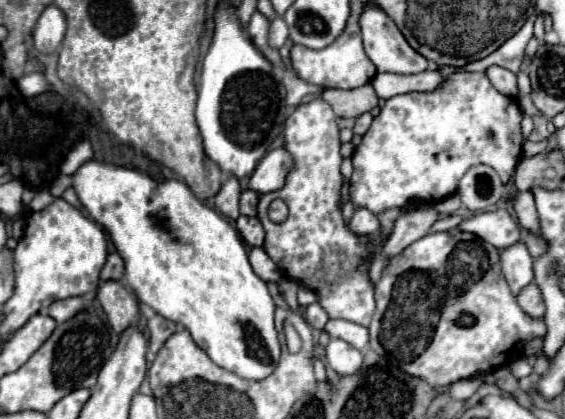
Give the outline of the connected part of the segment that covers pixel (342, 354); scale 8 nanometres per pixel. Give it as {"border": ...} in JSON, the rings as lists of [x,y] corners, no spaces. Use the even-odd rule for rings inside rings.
{"border":[[[330,340],[326,346],[326,362],[340,376],[354,374],[362,366],[362,352],[344,340]]]}

